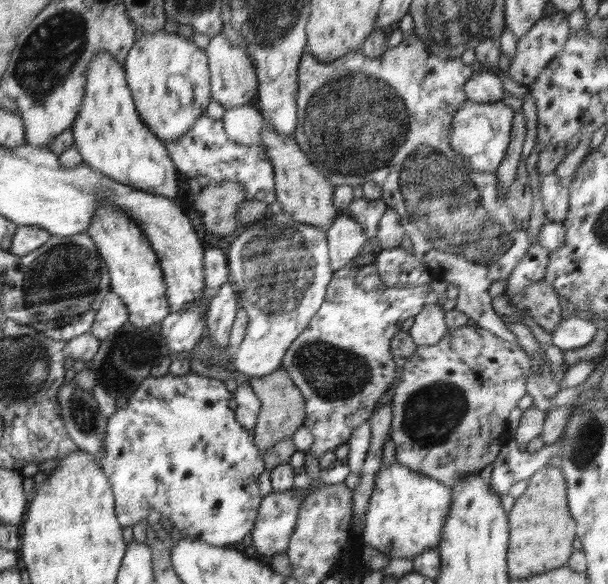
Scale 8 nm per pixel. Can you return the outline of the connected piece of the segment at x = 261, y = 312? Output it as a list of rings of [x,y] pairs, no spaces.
[[[285,212],[268,214],[235,236],[229,248],[227,265],[231,269],[230,279],[233,291],[239,297],[240,308],[245,309],[248,316],[246,336],[233,355],[235,369],[249,377],[267,376],[280,368],[289,346],[309,326],[321,302],[325,300],[327,286],[334,274],[329,260],[326,231],[312,224],[296,222]]]

